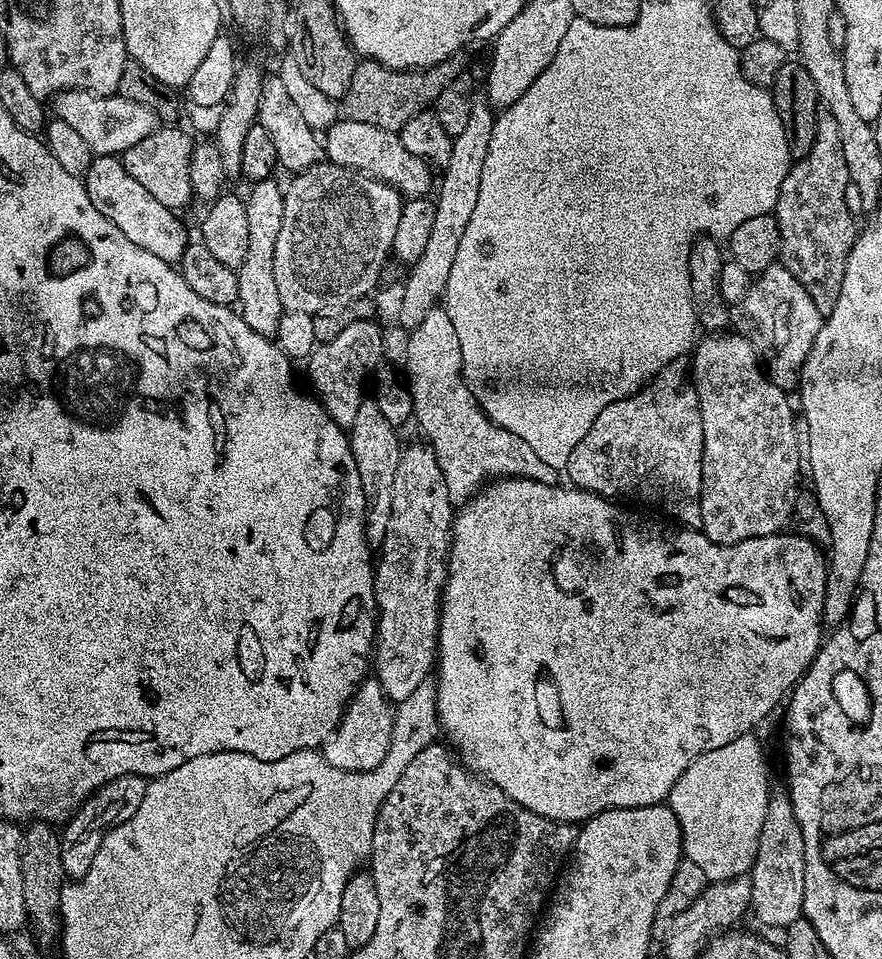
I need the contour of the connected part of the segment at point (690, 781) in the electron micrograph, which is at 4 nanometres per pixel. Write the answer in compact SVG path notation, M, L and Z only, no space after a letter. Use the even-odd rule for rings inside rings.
M747 732L718 750L696 756L690 766L674 782L666 801L668 809L678 820L683 855L701 869L708 882L735 880L749 871L756 857L758 838L762 834L762 822L768 813L768 764L764 761L764 748L756 734Z

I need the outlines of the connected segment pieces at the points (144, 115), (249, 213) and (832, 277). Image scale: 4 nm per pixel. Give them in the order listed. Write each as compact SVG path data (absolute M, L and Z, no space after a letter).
M58 92L51 97L50 112L55 119L66 122L66 126L70 126L70 130L74 130L74 134L78 134L78 138L82 138L82 142L86 142L98 156L119 157L130 150L130 146L142 142L142 138L150 138L158 127L152 110L146 110L146 106L138 106L138 102L130 102L119 94L95 96L92 92Z
M275 179L263 180L249 187L248 196L244 200L246 206L246 223L250 229L250 246L246 249L246 259L243 260L242 266L236 269L238 278L238 311L240 316L258 334L272 338L276 335L278 322L283 318L285 311L282 306L282 298L278 298L278 288L274 283L274 242L278 230L282 230L282 210L284 209L284 188L276 185Z
M817 111L814 146L810 146L810 154L795 161L786 178L782 178L774 215L780 231L779 263L790 270L802 286L806 286L806 294L814 298L814 306L818 306L821 314L831 312L836 305L844 277L844 263L852 253L858 235L856 220L848 209L848 192L850 196L838 122L834 122L834 114Z

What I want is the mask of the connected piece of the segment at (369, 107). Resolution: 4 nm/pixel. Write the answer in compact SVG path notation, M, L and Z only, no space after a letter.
M457 54L438 62L432 68L406 72L381 68L375 62L357 63L342 101L343 115L354 122L366 122L370 126L399 133L400 128L406 126L406 122L410 122L410 118L431 109L438 94L442 94L442 90L450 86L450 82L454 82L454 78L458 78L458 74L466 70L462 57L463 55Z

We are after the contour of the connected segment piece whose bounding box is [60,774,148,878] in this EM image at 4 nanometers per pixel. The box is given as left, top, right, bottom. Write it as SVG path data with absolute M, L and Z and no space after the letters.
M126 774L122 778L114 778L106 782L85 802L67 821L60 837L60 857L64 867L64 875L68 878L82 878L86 870L90 870L90 862L94 862L94 854L98 854L98 846L102 846L102 838L111 828L126 822L144 804L148 780L142 776Z

